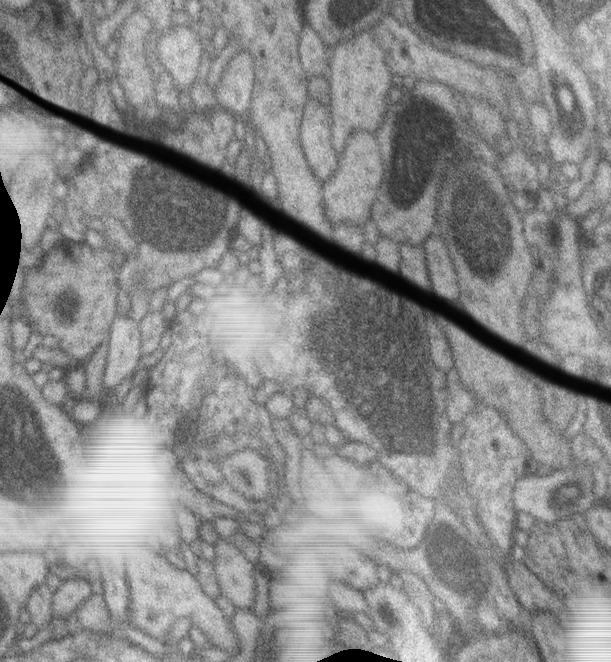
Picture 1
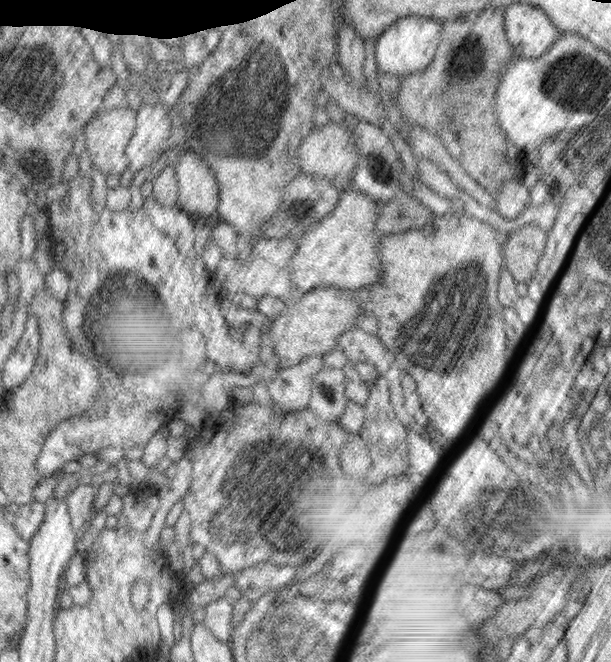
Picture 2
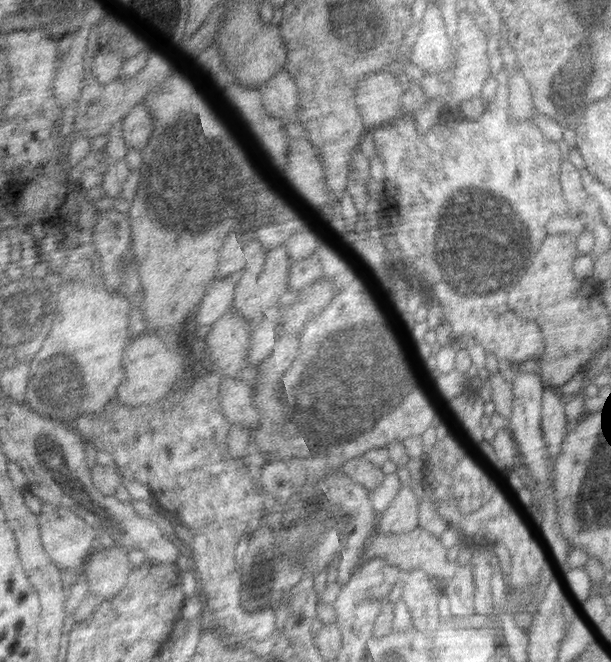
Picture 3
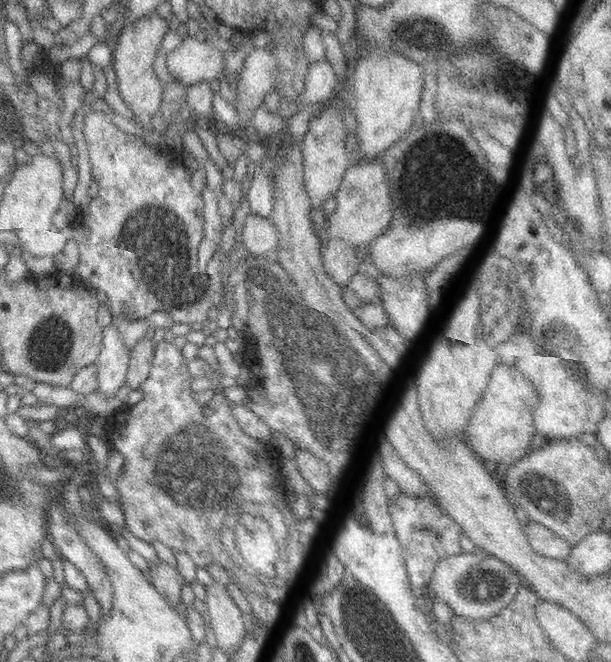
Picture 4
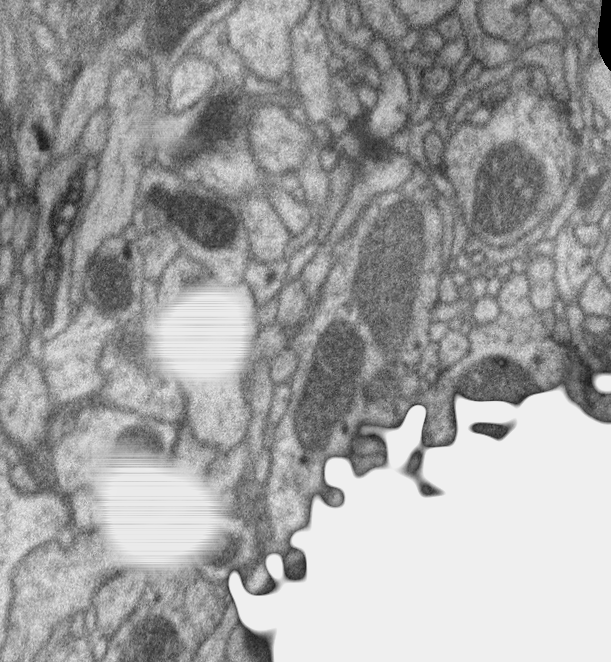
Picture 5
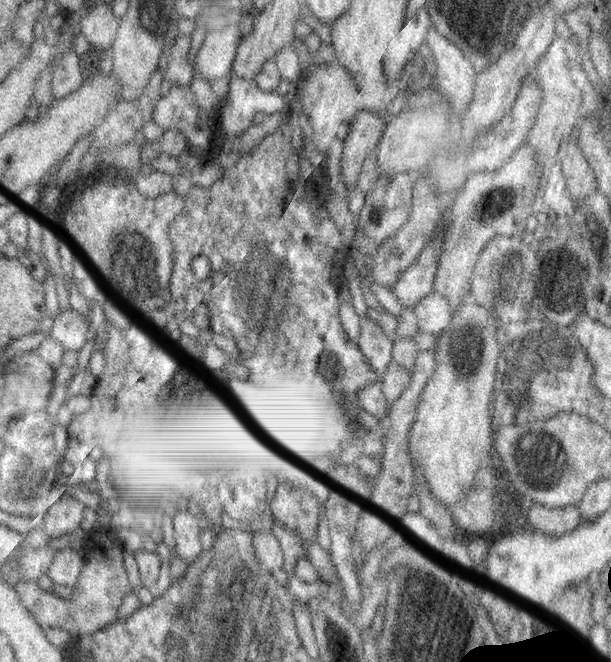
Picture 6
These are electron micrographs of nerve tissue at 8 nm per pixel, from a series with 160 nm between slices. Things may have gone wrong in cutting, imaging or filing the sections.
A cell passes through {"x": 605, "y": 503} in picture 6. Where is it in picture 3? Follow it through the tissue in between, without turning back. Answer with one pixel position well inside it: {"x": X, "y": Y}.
{"x": 68, "y": 538}

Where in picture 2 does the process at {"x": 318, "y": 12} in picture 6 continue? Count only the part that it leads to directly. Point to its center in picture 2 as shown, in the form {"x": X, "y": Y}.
{"x": 405, "y": 47}

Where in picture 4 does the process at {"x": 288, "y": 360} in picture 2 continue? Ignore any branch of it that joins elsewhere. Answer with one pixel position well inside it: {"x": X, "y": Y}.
{"x": 362, "y": 201}

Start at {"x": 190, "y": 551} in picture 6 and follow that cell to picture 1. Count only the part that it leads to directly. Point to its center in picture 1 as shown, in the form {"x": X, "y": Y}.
{"x": 235, "y": 576}

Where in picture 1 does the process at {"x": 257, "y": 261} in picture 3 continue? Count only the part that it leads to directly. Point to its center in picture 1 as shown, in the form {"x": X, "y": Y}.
{"x": 443, "y": 279}

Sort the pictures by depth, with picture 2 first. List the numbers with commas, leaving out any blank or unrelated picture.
2, 3, 1, 4, 5, 6

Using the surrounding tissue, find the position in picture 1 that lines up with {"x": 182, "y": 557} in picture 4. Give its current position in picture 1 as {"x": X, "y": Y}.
{"x": 182, "y": 502}

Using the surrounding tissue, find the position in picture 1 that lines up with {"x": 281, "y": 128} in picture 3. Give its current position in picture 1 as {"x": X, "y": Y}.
{"x": 316, "y": 107}

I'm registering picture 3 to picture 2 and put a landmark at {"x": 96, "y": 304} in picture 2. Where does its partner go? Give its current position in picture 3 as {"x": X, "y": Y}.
{"x": 512, "y": 233}

